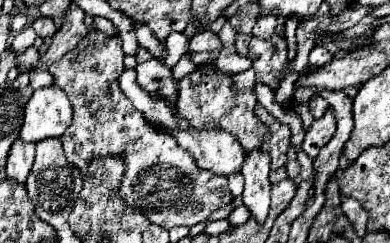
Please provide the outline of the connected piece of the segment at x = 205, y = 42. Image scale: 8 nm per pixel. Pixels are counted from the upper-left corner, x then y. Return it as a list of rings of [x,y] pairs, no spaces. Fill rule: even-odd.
[[[203,30],[203,32],[197,32],[197,34],[191,38],[191,44],[189,44],[189,52],[203,52],[203,50],[209,50],[209,52],[221,50],[221,42],[219,42],[219,36],[217,36],[217,34],[213,34],[211,30]]]

